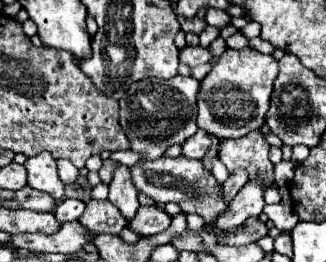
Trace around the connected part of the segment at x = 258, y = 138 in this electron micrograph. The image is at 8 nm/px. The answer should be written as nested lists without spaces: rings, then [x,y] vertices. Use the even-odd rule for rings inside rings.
[[[255,129],[247,133],[247,137],[219,141],[219,159],[225,163],[227,171],[233,173],[235,169],[245,169],[249,179],[259,177],[263,173],[263,181],[267,181],[267,189],[275,185],[275,165],[269,159],[271,145],[265,139],[263,129]]]

